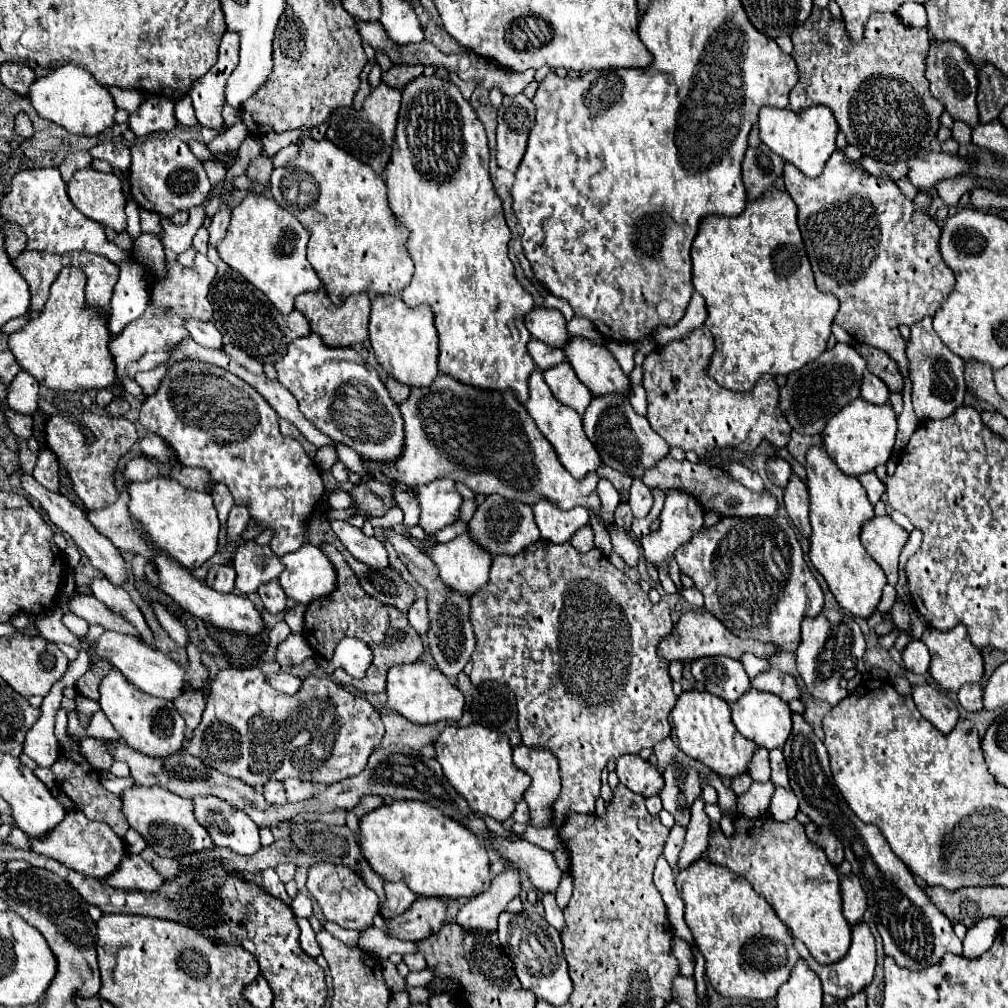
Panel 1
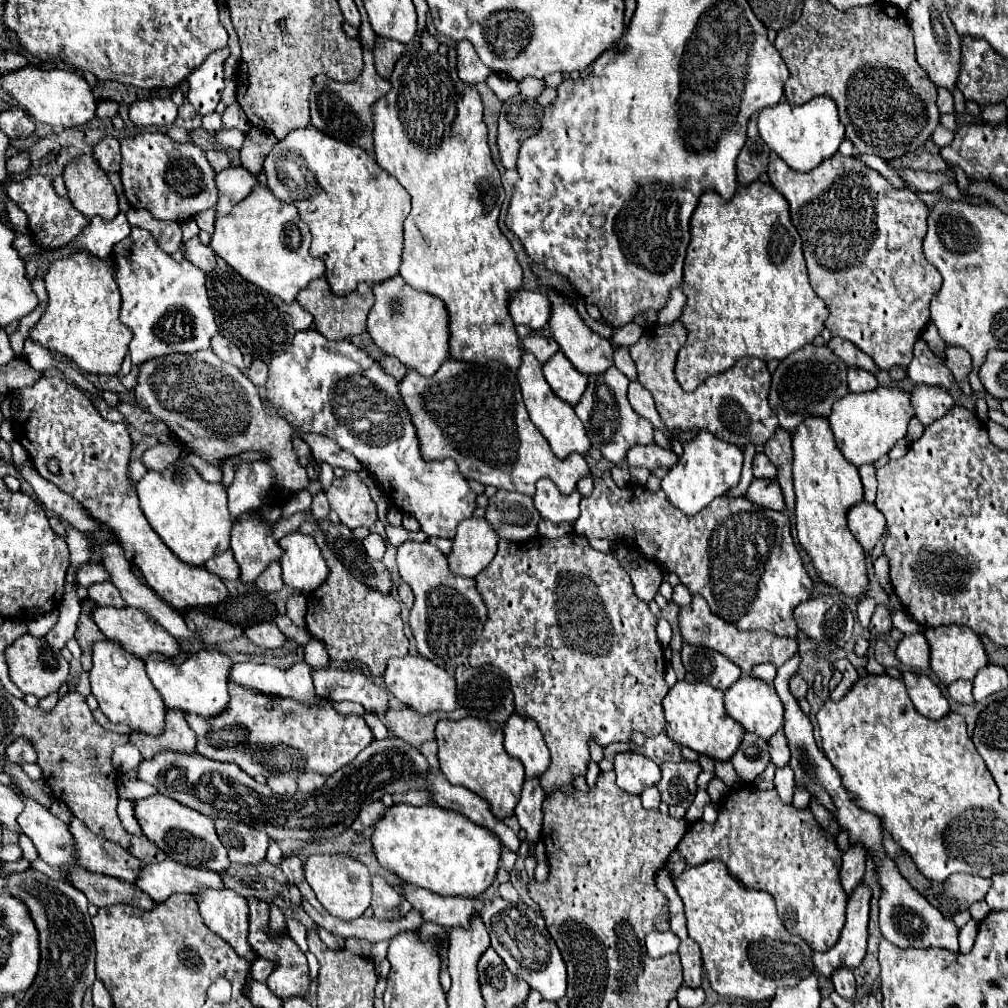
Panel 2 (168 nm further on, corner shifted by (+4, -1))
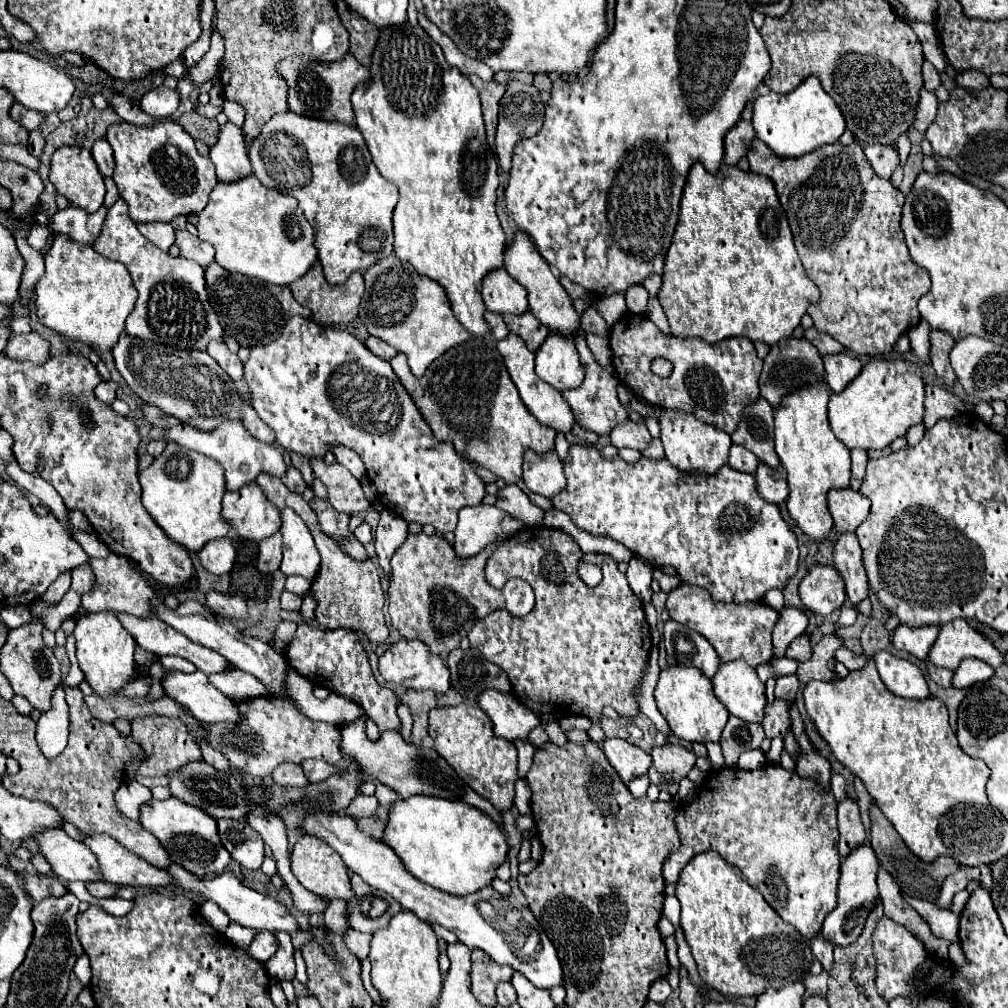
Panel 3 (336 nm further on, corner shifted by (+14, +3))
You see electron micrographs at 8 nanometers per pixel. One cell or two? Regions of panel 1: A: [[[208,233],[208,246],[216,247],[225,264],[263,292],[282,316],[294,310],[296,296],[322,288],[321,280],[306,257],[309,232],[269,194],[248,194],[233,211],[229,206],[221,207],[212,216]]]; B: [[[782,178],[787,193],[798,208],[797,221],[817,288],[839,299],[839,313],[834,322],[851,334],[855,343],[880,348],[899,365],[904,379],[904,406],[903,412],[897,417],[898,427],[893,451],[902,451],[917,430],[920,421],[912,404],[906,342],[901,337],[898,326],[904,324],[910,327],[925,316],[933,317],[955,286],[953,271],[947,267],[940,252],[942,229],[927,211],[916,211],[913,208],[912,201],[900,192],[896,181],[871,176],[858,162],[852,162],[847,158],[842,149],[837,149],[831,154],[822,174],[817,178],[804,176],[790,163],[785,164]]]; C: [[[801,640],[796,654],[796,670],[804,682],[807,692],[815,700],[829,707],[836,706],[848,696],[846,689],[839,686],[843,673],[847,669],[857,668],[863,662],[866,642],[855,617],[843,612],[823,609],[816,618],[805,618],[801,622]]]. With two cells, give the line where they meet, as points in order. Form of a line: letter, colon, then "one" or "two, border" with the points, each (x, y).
A: two, border (232, 211), (225, 235), (215, 246)
B: one
C: one

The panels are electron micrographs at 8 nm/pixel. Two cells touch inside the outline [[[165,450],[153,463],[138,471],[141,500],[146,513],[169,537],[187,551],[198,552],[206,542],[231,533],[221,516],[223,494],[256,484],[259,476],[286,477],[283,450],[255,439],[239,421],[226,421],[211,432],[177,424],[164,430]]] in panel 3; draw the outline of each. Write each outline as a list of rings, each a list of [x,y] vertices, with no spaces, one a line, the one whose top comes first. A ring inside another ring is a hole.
[[[226,421],[220,427],[211,432],[199,431],[190,425],[177,424],[164,430],[165,442],[174,443],[201,453],[202,456],[210,457],[222,467],[226,491],[237,491],[248,484],[256,484],[259,476],[276,477],[282,480],[286,477],[288,466],[283,461],[283,450],[276,444],[268,445],[255,439],[239,421]]]
[[[168,443],[147,469],[138,471],[138,481],[146,513],[170,541],[187,551],[198,552],[206,542],[231,533],[221,516],[223,494],[226,493],[222,467],[214,459]]]

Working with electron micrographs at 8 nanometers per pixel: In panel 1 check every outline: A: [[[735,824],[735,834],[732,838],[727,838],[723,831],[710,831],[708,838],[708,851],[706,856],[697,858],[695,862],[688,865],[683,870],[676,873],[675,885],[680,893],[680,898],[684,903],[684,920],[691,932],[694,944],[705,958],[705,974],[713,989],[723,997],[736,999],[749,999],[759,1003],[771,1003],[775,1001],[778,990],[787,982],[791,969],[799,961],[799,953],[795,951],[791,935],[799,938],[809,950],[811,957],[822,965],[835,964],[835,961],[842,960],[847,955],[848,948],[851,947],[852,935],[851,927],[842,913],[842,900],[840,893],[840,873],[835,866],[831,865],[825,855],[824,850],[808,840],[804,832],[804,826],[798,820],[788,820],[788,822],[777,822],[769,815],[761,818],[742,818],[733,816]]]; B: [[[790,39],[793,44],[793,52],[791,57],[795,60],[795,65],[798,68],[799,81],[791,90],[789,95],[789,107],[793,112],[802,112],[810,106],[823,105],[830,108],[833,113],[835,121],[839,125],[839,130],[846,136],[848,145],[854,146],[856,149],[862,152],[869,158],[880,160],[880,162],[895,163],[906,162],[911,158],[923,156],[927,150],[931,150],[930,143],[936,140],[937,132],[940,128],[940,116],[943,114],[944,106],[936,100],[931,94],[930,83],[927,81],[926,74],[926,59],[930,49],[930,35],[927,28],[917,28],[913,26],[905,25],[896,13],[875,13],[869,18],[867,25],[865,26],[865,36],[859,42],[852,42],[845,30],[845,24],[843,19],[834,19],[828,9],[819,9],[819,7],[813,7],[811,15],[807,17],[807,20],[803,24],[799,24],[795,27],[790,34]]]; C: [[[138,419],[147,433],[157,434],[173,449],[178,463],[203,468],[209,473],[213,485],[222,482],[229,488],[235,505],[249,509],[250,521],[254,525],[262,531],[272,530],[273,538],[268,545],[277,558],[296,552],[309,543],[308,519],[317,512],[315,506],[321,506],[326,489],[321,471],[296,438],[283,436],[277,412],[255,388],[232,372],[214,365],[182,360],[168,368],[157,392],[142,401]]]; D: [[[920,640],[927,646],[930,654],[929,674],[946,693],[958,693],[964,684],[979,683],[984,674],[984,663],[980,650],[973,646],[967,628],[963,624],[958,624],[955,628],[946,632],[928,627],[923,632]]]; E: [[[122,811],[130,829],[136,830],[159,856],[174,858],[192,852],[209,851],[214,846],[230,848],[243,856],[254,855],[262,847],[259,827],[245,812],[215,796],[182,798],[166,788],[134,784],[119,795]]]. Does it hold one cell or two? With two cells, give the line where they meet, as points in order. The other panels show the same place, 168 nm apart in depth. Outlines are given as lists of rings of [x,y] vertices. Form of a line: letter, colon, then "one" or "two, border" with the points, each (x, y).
A: two, border (706, 855), (711, 861), (725, 865), (738, 875), (741, 875), (768, 903), (791, 934)
B: one
C: one
D: one
E: two, border (191, 799), (194, 817), (207, 832), (214, 845)

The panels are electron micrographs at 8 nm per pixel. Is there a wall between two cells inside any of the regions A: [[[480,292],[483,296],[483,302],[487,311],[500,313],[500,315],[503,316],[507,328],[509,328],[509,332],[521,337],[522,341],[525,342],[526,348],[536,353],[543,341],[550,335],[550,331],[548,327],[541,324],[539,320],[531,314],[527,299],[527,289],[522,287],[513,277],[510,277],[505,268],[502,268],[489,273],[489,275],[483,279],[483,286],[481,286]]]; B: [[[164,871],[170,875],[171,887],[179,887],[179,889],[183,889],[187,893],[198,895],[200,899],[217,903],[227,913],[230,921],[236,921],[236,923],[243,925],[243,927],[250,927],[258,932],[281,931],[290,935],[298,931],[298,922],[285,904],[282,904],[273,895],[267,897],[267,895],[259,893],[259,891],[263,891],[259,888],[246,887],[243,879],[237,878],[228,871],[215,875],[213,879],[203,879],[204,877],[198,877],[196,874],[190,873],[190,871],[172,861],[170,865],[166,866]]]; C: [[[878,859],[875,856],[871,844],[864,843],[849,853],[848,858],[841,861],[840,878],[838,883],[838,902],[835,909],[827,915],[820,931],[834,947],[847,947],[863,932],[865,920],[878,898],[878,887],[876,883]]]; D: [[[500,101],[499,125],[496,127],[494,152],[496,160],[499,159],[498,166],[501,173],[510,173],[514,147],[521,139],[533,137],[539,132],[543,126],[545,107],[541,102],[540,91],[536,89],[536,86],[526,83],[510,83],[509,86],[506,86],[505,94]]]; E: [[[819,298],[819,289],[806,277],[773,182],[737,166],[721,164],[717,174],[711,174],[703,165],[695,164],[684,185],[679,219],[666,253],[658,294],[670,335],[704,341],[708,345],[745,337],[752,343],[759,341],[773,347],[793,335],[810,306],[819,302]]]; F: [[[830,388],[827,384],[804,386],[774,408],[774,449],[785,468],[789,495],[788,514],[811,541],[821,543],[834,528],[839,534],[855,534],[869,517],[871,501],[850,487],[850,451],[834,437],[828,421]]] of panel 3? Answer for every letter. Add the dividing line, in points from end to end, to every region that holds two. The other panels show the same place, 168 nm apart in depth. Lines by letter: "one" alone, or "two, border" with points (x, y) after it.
A: two, border (529, 310), (521, 314), (504, 313), (502, 315)
B: one
C: one
D: one
E: one
F: two, border (849, 487), (832, 489), (826, 495), (827, 507), (834, 527)

